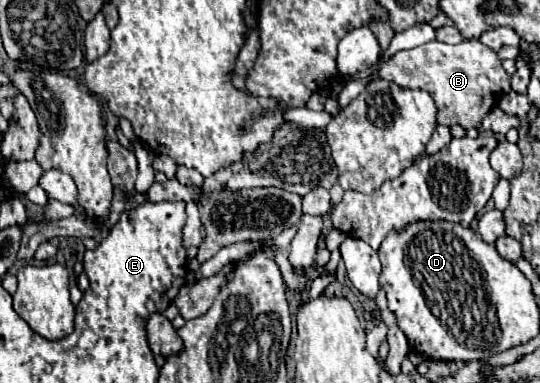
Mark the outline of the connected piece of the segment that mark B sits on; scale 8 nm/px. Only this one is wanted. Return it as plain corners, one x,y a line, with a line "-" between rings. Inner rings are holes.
479,38
463,40
457,46
433,40
433,42
427,42
427,44
411,48
411,50
401,50
379,68
379,76
383,80
399,84
401,88
421,88
421,90
429,92
437,106
437,124
445,124
445,126
459,124
463,128
473,128
473,126
479,128
481,118
499,102
501,94
511,90
511,76
503,70
497,52
489,50
489,46
479,42

